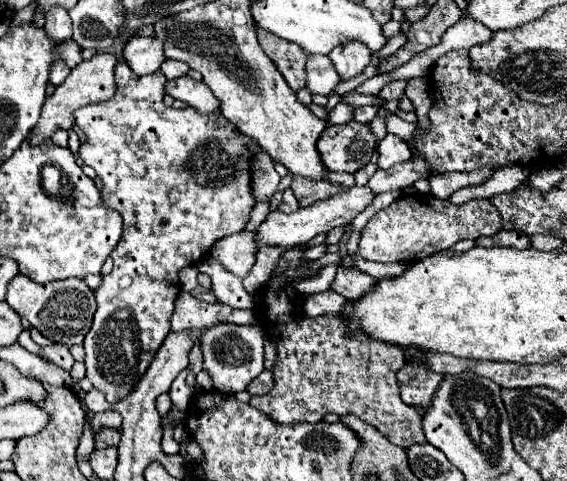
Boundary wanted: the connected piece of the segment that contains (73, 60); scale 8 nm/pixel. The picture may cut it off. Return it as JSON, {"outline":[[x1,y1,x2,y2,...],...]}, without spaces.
{"outline":[[72,40,70,44,64,44,62,48,60,48,60,54,64,56,64,60,66,60,66,64,70,66,70,68,74,68,74,66,78,66,80,62,82,62,82,58,80,58,80,48,78,48,78,44]]}

